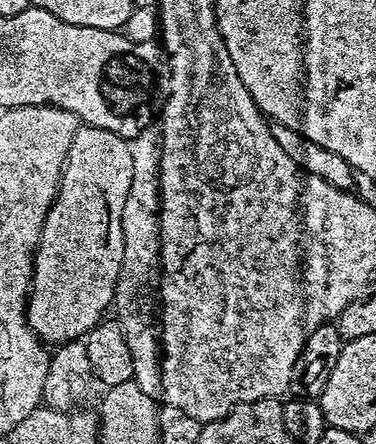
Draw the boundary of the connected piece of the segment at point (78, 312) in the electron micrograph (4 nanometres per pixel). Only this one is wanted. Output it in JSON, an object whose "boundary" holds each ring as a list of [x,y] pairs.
{"boundary":[[[82,125],[74,132],[68,147],[66,166],[58,184],[58,198],[48,211],[38,252],[34,254],[34,276],[30,278],[30,296],[26,302],[27,323],[43,342],[51,346],[85,338],[103,320],[102,312],[113,306],[114,285],[124,259],[124,203],[132,187],[131,142],[124,138],[122,133]]]}

